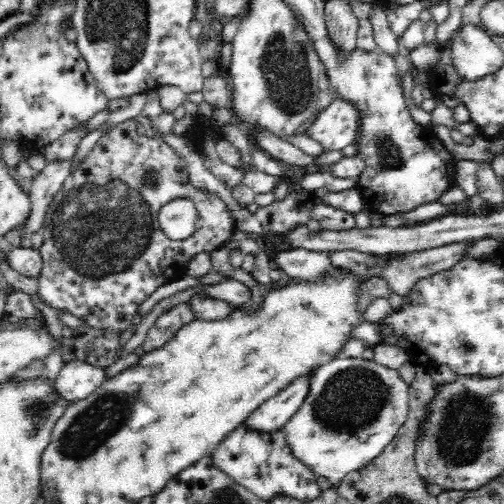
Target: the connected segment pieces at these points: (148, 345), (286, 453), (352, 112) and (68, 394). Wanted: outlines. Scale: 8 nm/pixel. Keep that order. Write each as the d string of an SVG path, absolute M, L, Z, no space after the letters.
M179 303L162 313L156 319L153 327L147 333L147 338L142 344L144 352L152 352L153 350L162 348L185 324L194 321L194 313L190 312L190 307L186 303Z
M243 423L212 452L214 465L257 498L264 502L274 502L278 498L294 498L307 503L316 500L322 492L318 486L318 476L302 463L290 449L289 432L284 428L276 431L258 431Z
M347 100L332 101L304 132L319 143L325 151L342 150L356 142L358 132L358 112Z
M70 361L63 364L53 387L70 404L85 399L107 378L104 368L92 366L84 361Z

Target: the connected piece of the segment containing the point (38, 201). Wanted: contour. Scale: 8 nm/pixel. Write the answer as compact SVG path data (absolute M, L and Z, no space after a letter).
M72 156L50 160L30 183L29 199L31 200L31 211L29 225L26 230L21 230L21 237L27 233L40 232L46 218L48 205L52 202L54 194L62 188L65 178L72 172Z

